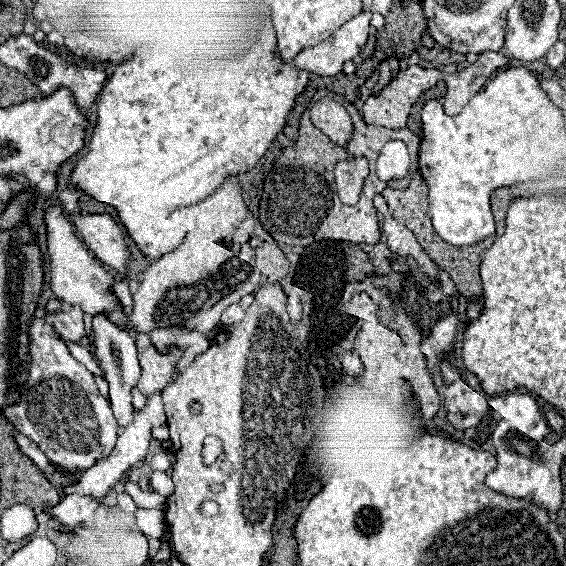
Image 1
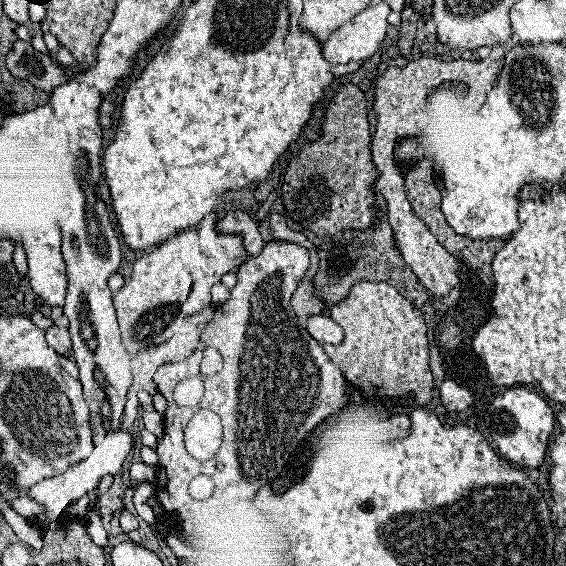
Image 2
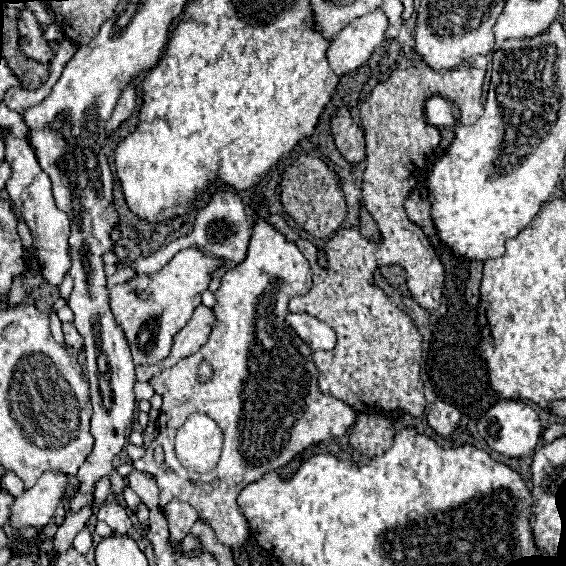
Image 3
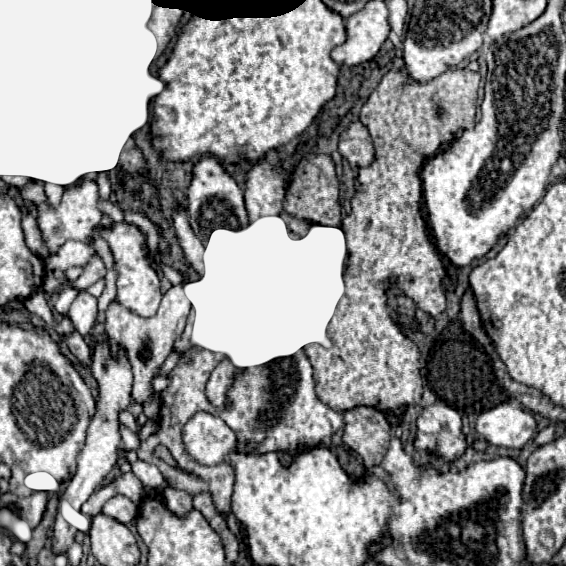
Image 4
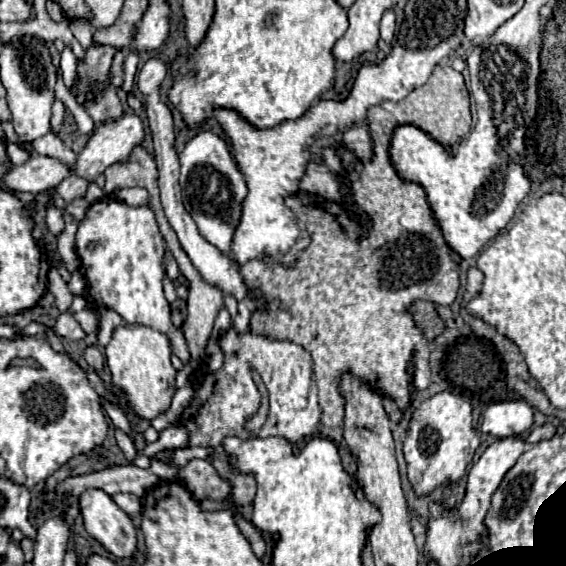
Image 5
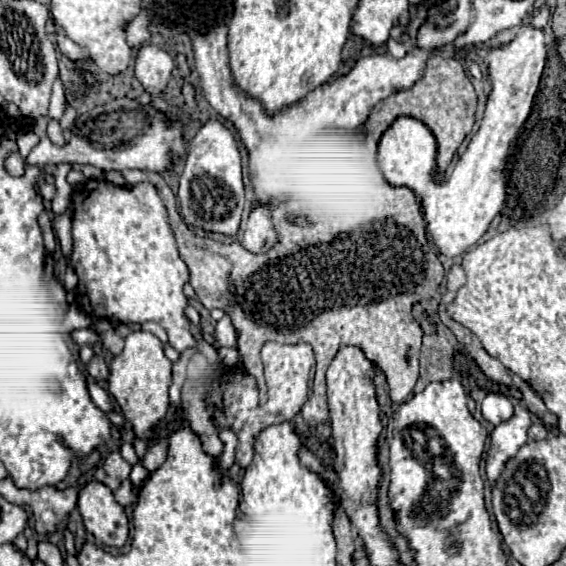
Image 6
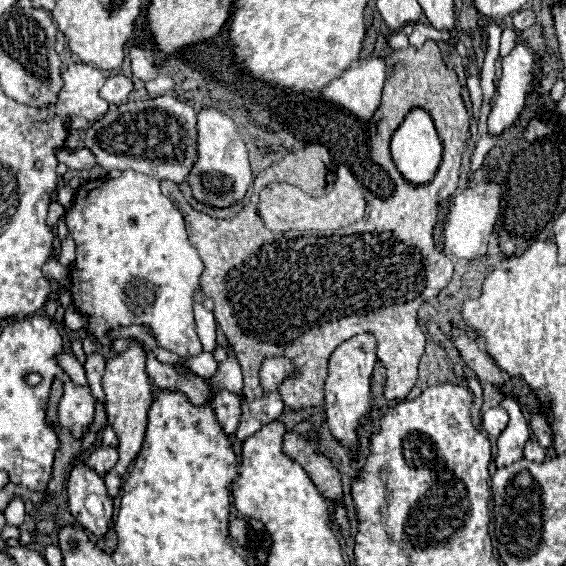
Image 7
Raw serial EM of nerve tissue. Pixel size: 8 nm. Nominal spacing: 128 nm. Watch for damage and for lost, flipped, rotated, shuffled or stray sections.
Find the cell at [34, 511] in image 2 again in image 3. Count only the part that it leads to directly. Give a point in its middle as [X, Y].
[11, 482]

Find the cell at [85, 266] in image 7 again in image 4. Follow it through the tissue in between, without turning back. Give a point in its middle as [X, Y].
[137, 286]

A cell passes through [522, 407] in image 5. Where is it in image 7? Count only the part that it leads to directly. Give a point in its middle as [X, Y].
[495, 421]

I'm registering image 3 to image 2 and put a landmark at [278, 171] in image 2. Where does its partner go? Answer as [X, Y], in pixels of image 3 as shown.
[272, 182]

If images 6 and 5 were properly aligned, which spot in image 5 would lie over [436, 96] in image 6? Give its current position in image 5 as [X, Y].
[429, 98]

